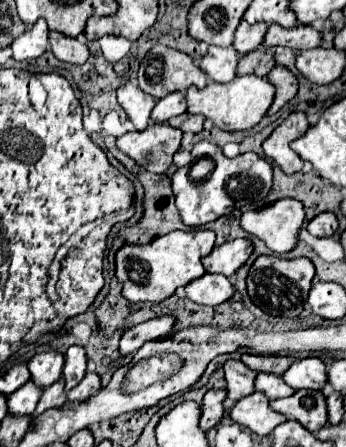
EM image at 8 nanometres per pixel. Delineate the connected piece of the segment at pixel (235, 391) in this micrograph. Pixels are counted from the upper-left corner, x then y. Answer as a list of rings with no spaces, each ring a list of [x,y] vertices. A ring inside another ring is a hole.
[[[228,360],[224,364],[224,374],[226,374],[226,382],[228,382],[228,398],[224,402],[226,410],[230,410],[240,398],[256,392],[254,378],[258,376],[258,372],[252,372],[240,360]]]

